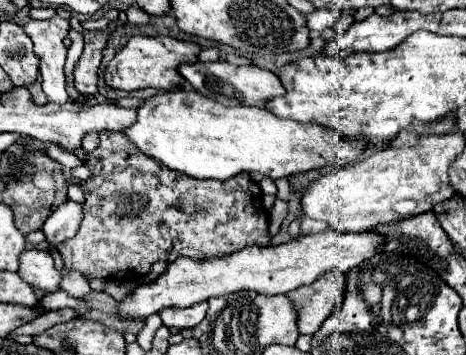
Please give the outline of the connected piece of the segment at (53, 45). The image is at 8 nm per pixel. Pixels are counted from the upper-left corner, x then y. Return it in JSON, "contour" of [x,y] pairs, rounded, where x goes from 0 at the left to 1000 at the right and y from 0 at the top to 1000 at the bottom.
{"contour":[[[114,48],[101,59],[62,59],[54,76],[58,99],[67,99],[75,121],[75,144],[84,161],[84,206],[92,217],[92,262],[101,268],[105,290],[144,290],[144,256],[139,256],[139,155],[144,132],[135,127],[135,110],[148,93],[148,59],[131,48]]]}

